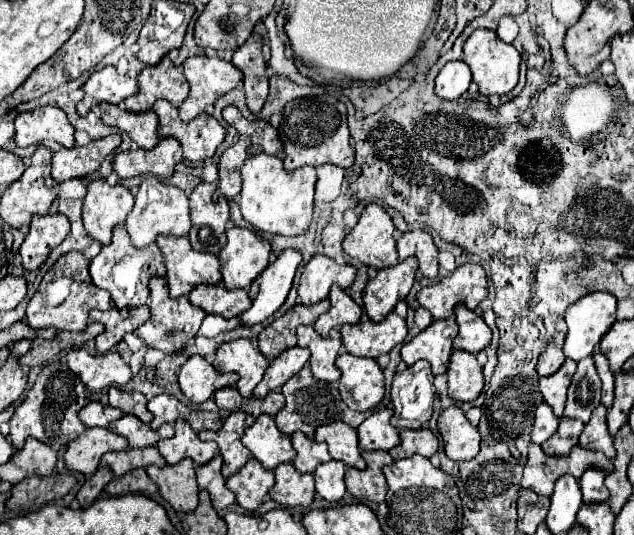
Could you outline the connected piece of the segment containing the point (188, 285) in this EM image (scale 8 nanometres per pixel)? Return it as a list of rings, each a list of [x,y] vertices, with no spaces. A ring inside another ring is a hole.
[[[159,236],[157,246],[163,252],[165,268],[167,268],[167,282],[173,298],[187,296],[195,286],[199,284],[219,284],[221,282],[221,264],[215,254],[209,252],[197,252],[191,248],[187,236]]]

